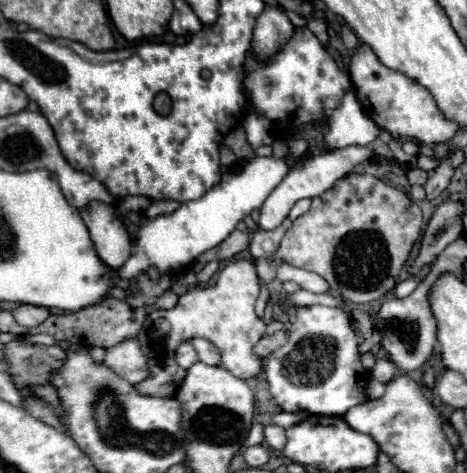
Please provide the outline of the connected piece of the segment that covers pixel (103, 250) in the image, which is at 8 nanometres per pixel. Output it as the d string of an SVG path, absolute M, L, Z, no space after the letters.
M89 202L81 210L81 216L101 260L111 268L119 268L129 258L131 240L125 224L115 216L115 204Z

